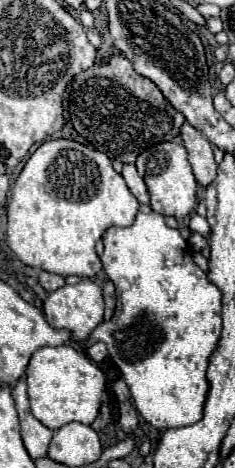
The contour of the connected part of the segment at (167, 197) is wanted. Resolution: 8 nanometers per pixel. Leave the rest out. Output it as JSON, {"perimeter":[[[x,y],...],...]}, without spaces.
{"perimeter":[[[161,142],[161,144],[141,152],[137,156],[137,170],[149,188],[153,212],[157,212],[161,216],[185,218],[197,206],[197,182],[191,172],[191,166],[187,160],[187,150],[183,144]]]}

